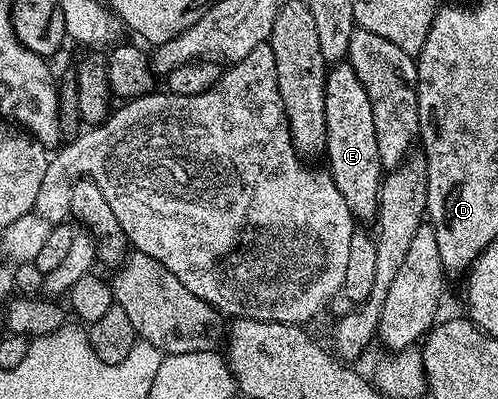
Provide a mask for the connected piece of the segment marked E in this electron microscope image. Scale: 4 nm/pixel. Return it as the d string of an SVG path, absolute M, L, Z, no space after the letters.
M347 60L335 63L326 76L326 144L326 169L334 184L338 184L338 192L342 192L353 219L375 219L382 167L374 136L374 112L370 109L370 96L366 96L366 88L358 80L358 72Z

